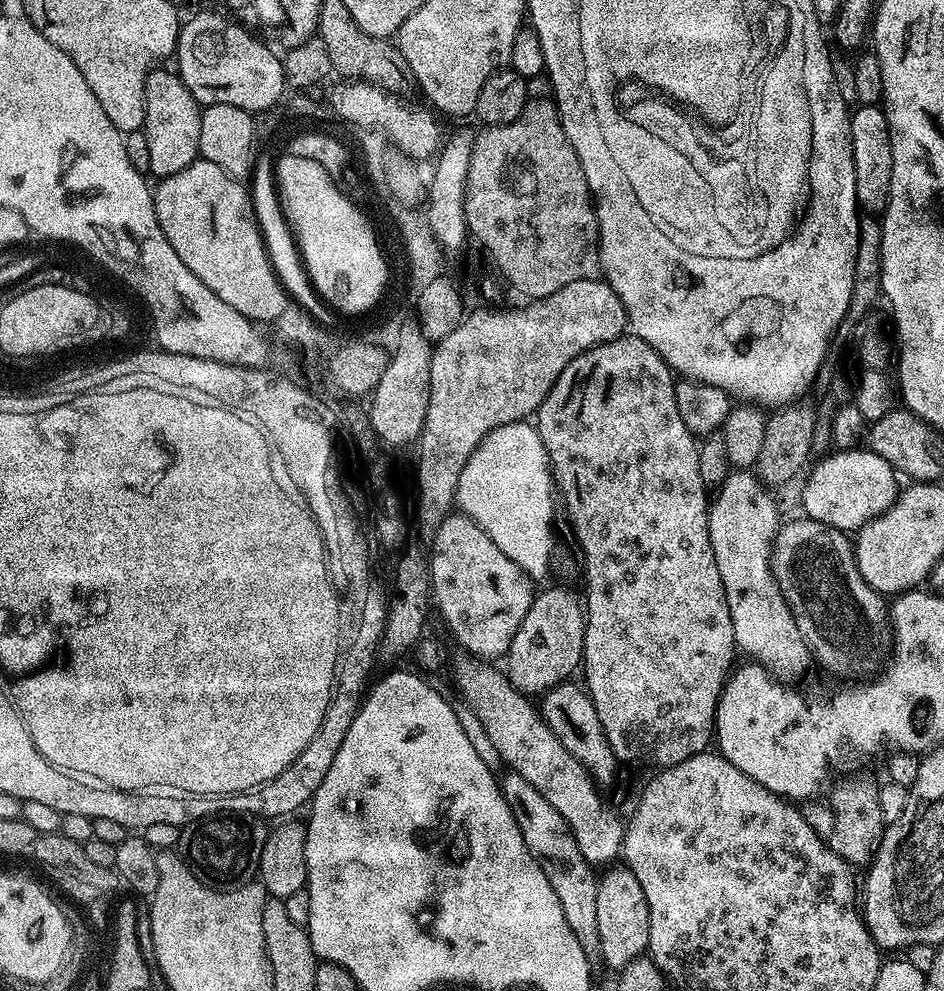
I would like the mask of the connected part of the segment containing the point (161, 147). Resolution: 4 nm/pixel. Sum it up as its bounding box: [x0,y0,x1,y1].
[143,66,202,178]

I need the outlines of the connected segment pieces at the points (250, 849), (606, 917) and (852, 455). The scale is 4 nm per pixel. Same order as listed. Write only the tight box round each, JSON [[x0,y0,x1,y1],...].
[[178,812,270,892],[598,866,650,970],[804,450,898,533]]

